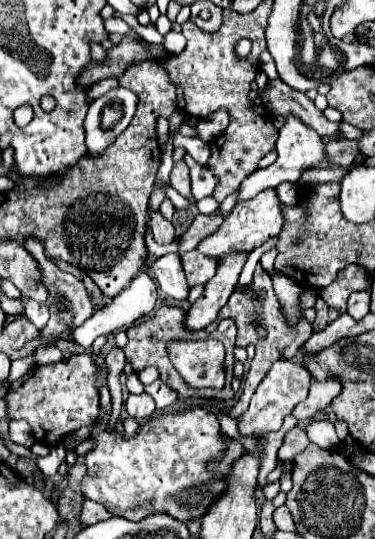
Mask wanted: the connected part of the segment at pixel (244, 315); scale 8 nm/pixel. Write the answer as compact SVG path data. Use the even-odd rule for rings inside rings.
M258 263L256 265L256 271L254 271L254 279L252 283L248 285L248 289L236 289L228 303L220 309L218 313L218 319L214 323L210 323L206 327L206 331L214 331L218 327L218 323L222 319L234 319L236 321L236 327L238 327L238 337L236 337L236 347L248 347L248 345L254 345L256 347L256 357L252 359L252 365L250 365L250 371L244 379L244 389L242 389L242 395L238 399L238 403L228 411L228 417L232 419L238 419L238 413L246 411L246 405L250 403L258 383L266 377L266 373L270 371L272 363L278 361L278 359L294 359L296 353L300 351L300 345L304 345L308 341L313 333L313 326L302 315L300 321L296 327L290 327L286 325L282 313L280 313L280 305L278 305L278 299L272 291L272 277L262 269L262 265Z

